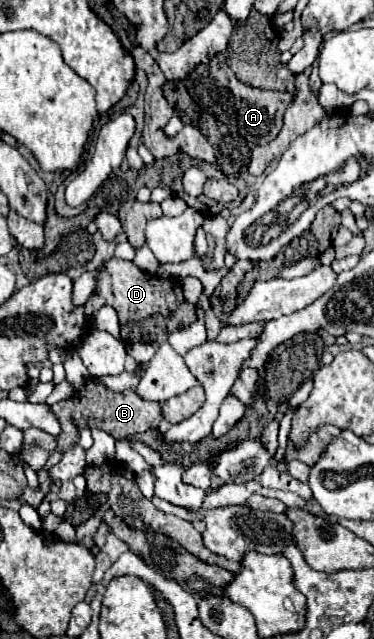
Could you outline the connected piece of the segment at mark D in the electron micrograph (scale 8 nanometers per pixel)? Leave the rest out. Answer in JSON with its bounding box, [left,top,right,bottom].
[85,257,185,325]

